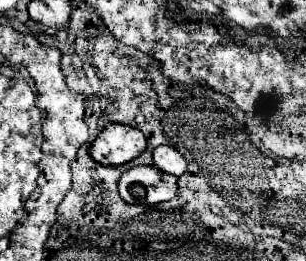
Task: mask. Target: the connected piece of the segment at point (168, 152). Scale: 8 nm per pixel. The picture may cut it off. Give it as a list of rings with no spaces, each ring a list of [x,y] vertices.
[[[159,145],[153,151],[153,165],[159,167],[165,173],[171,173],[175,177],[183,175],[187,171],[187,161],[183,159],[181,153],[177,153],[173,147],[169,145]]]

